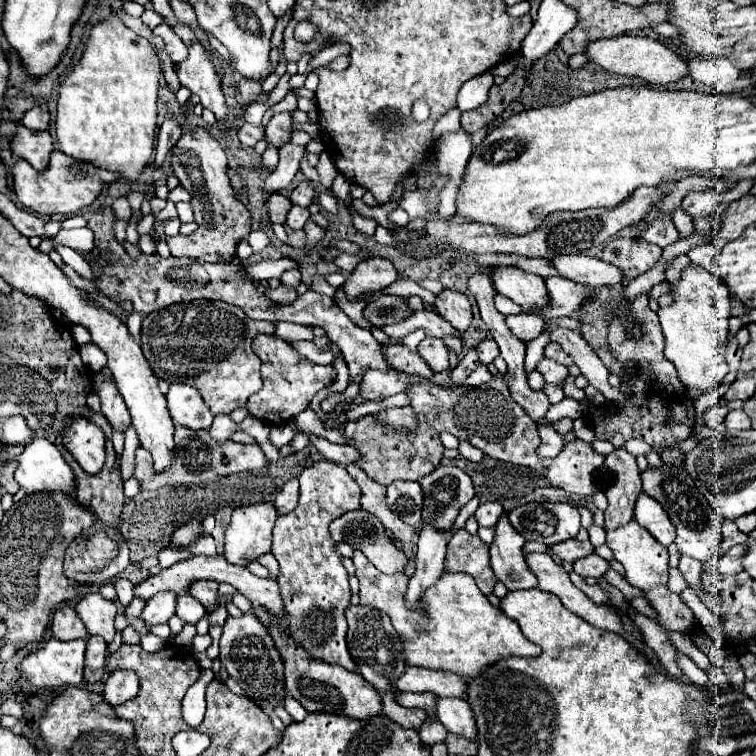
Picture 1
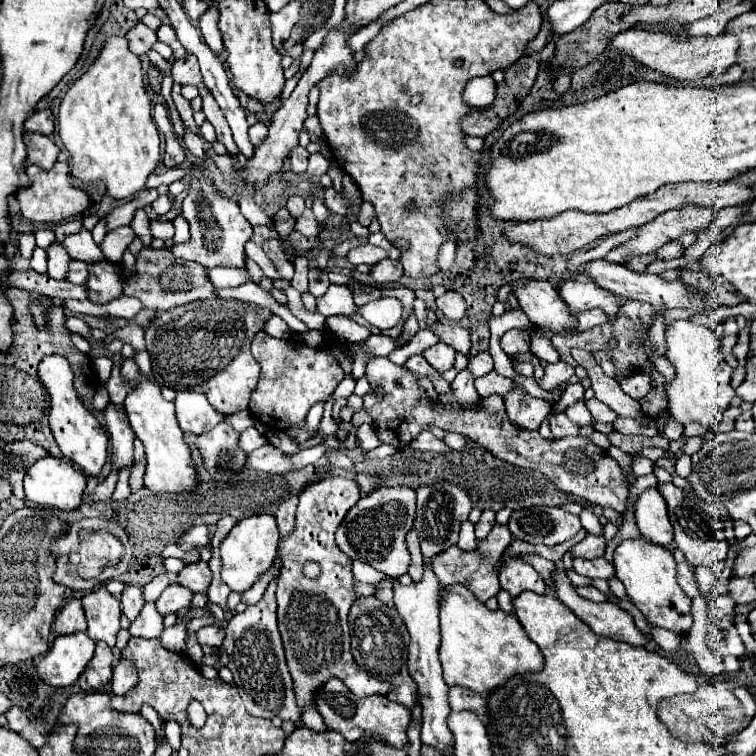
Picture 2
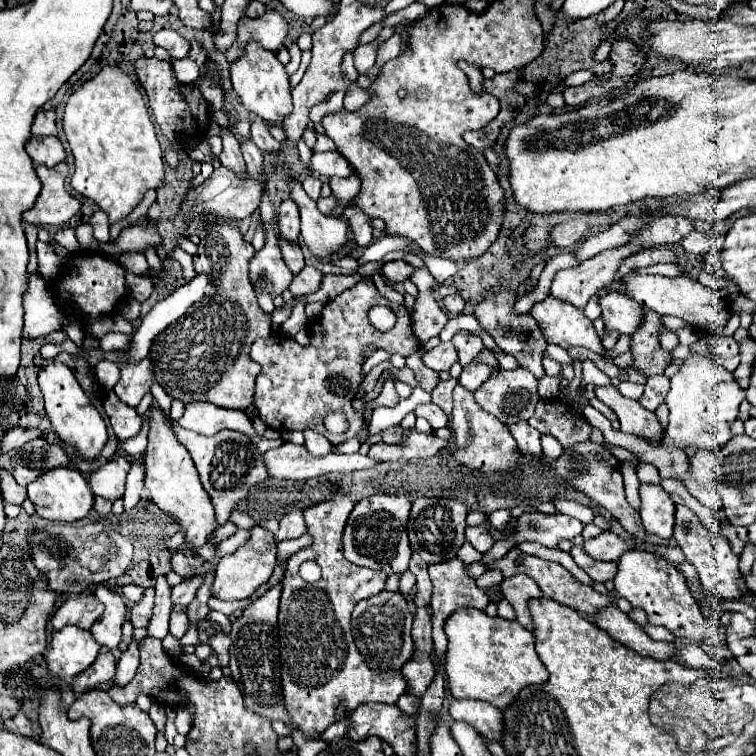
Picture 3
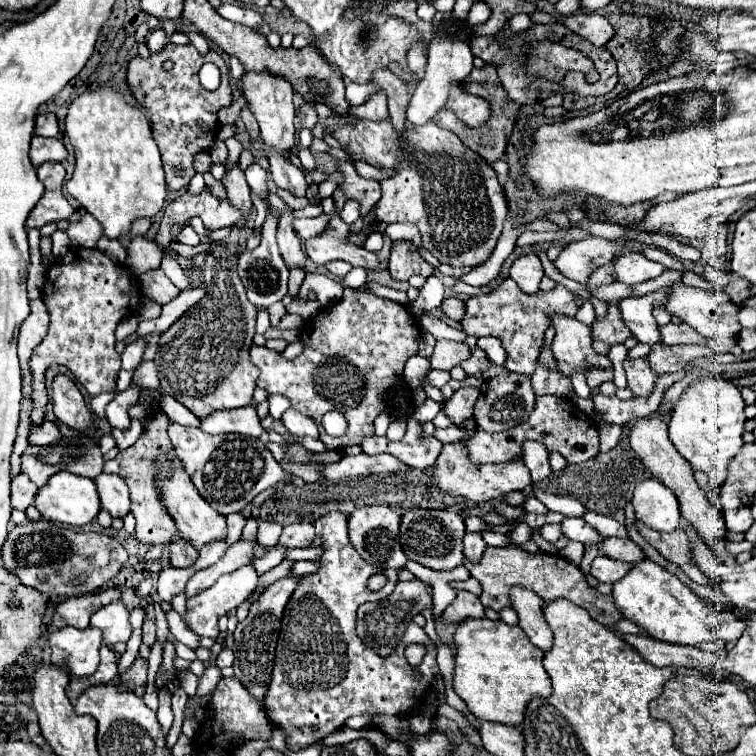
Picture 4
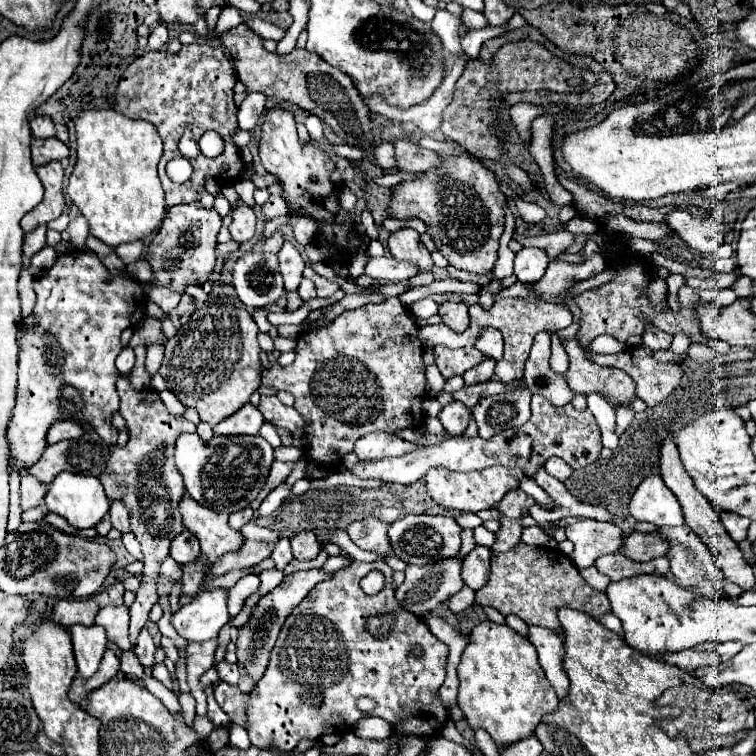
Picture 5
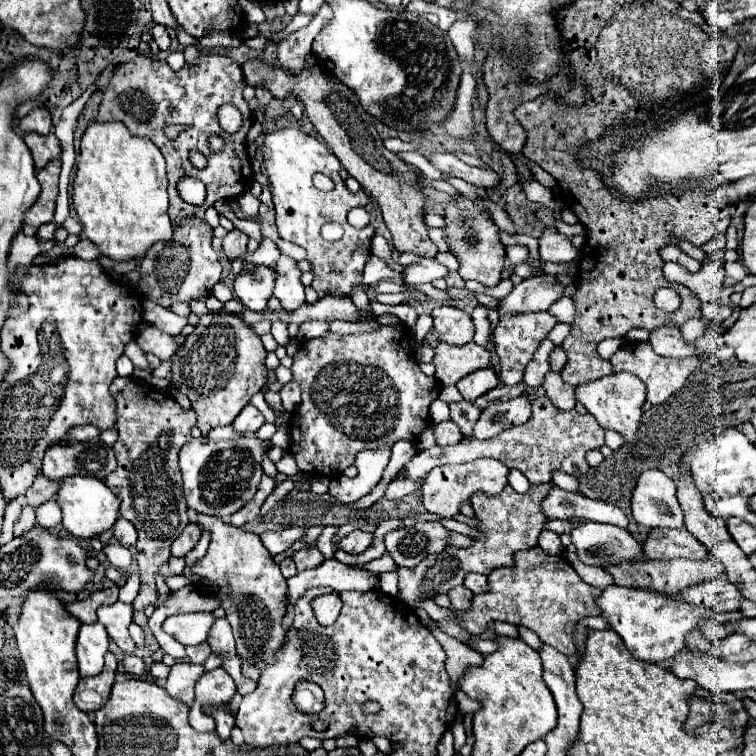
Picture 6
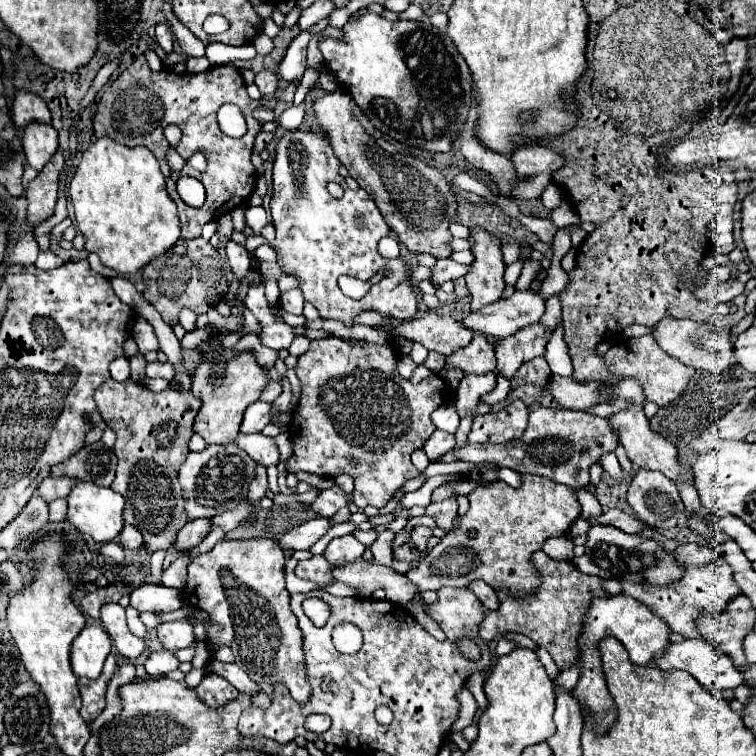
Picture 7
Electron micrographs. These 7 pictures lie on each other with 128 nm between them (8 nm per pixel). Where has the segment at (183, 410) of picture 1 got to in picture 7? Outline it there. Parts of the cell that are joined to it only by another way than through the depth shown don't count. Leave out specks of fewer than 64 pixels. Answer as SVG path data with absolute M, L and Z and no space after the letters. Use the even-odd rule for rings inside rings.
M258 400L248 406L240 432L262 432L268 422L270 422L270 404Z

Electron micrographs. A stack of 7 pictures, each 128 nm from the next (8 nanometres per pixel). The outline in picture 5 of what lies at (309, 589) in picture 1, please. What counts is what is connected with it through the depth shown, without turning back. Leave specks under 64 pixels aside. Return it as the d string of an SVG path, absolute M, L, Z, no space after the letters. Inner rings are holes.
M352 560L352 566L338 570L332 580L316 584L312 588L312 592L286 618L286 622L280 630L280 636L270 652L266 672L258 680L256 688L248 694L246 730L248 730L250 742L262 750L276 748L280 752L290 752L296 748L296 744L302 738L320 740L326 734L352 732L354 724L360 718L366 718L366 714L356 708L356 700L360 696L374 698L376 708L370 714L386 720L392 726L392 730L400 732L402 736L424 736L424 738L438 736L442 732L442 728L446 726L446 718L450 718L448 708L442 704L440 694L438 694L438 688L442 686L444 676L446 676L446 658L448 658L448 646L444 642L440 642L428 630L424 620L420 620L412 612L404 610L396 602L394 588L392 588L392 568L384 562L364 564L364 562ZM372 570L380 570L386 576L386 584L378 594L368 596L362 592L360 580L366 574L370 574ZM380 614L394 616L394 626L390 628L390 634L384 640L370 636L370 632L366 628L368 618L380 616ZM414 644L418 644L422 648L420 656L412 654ZM316 692L320 692L324 696L322 708L312 708L310 704L304 704L304 700L300 700L300 694L316 694Z

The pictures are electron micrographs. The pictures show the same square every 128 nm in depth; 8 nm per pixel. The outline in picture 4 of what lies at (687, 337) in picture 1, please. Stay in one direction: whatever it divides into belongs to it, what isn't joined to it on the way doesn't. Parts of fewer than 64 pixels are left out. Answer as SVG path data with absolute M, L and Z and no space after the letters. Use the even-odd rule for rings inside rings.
M708 376L692 382L672 410L672 420L668 424L672 444L694 470L708 474L708 486L716 494L728 476L728 464L744 446L744 408L746 404L740 396L740 390L732 382Z

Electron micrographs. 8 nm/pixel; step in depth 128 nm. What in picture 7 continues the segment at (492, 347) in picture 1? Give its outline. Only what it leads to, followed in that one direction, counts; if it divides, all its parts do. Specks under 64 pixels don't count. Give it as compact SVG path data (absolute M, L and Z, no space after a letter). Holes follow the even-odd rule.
M436 430L430 440L424 444L424 452L426 456L430 458L430 462L436 462L438 458L442 458L448 450L454 448L454 436L448 434L448 432L442 432L442 430Z

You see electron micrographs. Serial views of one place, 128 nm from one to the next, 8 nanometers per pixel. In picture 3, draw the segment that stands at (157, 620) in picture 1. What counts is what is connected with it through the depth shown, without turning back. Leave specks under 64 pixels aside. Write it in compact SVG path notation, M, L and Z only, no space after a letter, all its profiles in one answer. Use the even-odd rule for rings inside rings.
M192 576L184 582L180 582L178 586L172 588L172 602L188 606L196 598L196 592L202 586L202 582L204 582L204 576Z

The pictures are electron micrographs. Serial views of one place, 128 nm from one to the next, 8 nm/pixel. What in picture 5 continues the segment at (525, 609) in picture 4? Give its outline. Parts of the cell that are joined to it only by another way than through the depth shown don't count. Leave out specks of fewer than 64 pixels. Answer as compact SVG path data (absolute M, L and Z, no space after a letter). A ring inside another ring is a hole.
M530 626L530 638L528 640L536 646L540 666L542 666L548 682L552 684L556 696L560 700L566 700L570 680L568 680L564 666L562 666L562 662L564 662L562 640L554 632L546 632L546 628L536 628L536 626Z

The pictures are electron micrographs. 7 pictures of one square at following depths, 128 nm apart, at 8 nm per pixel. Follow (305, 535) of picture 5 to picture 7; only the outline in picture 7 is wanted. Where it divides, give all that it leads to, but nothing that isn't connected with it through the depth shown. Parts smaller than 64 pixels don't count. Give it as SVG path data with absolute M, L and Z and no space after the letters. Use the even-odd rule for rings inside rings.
M312 556L310 560L302 560L296 566L296 576L312 580L318 586L328 586L334 582L332 578L332 566L324 560L324 556Z

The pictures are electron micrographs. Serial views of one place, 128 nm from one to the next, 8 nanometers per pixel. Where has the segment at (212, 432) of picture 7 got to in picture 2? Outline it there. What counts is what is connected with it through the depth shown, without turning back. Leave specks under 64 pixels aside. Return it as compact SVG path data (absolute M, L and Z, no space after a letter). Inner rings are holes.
M190 168L190 176L196 176L188 182L188 196L182 202L182 216L190 224L190 240L186 244L176 244L172 248L172 254L176 258L194 260L205 268L246 266L246 254L244 244L252 238L252 226L248 220L240 214L240 208L218 194L214 182L208 178L206 170ZM216 300L216 304L214 306L212 304L214 302L210 302L208 306L200 304L200 308L206 308L206 310L198 310L196 316L190 316L190 318L180 318L178 316L188 308L178 308L178 310L164 312L146 330L146 346L148 346L150 360L152 360L154 380L158 384L168 386L172 390L202 392L202 394L206 394L208 402L218 412L230 416L230 414L236 414L240 410L248 410L250 394L256 388L258 376L260 376L260 364L250 354L250 342L260 330L264 330L264 324L272 316L272 312L264 310L264 308L258 312L252 304L246 304L246 302L240 302L240 300Z

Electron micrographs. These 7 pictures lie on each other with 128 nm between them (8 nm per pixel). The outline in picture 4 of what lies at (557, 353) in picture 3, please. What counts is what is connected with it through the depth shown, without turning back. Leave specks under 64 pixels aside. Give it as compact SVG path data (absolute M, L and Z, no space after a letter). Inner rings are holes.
M576 372L570 380L572 380L574 392L576 392L578 396L582 396L582 398L592 398L592 390L590 390L590 386L586 384L586 376L584 376L584 372Z

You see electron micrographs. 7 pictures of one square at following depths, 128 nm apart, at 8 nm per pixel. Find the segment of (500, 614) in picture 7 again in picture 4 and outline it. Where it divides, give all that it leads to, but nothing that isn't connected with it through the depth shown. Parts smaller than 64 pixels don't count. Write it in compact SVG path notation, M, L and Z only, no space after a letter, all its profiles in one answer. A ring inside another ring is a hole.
M510 544L504 548L486 548L480 564L468 564L468 560L464 560L466 568L470 570L470 574L480 582L482 586L482 604L486 608L492 608L496 612L500 612L510 604L510 588L512 586L524 586L532 592L536 592L544 602L552 602L558 598L568 598L570 602L582 606L588 610L588 614L598 620L604 626L612 626L616 624L622 616L618 612L618 608L614 606L612 596L604 596L600 594L596 588L592 588L586 582L586 576L580 572L578 566L570 564L566 558L556 556L556 554L530 554L526 550L522 550L518 544Z

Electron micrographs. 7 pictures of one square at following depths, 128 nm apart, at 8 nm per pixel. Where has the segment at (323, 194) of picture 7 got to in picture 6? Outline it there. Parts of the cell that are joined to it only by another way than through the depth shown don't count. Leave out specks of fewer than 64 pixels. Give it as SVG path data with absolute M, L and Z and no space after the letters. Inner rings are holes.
M280 128L266 134L262 144L264 166L272 186L272 202L276 212L276 228L282 240L294 242L306 250L306 260L312 266L312 288L318 292L318 298L324 296L352 296L354 288L366 290L368 286L362 284L362 272L366 260L370 256L370 240L374 236L374 228L366 226L364 230L352 228L346 220L346 214L354 206L366 206L370 198L366 192L352 194L344 180L338 176L338 158L328 146L310 134L298 128ZM314 174L326 174L332 178L336 188L332 192L320 192L312 184ZM326 222L338 222L344 228L344 236L338 242L328 242L320 236L320 228Z

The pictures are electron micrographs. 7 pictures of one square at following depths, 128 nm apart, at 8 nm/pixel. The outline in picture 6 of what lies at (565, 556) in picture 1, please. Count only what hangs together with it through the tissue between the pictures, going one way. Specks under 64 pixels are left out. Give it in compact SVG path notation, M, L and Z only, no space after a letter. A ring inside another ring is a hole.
M656 528L650 532L644 542L644 558L646 560L670 560L670 558L690 558L704 560L708 550L686 530L670 530Z

